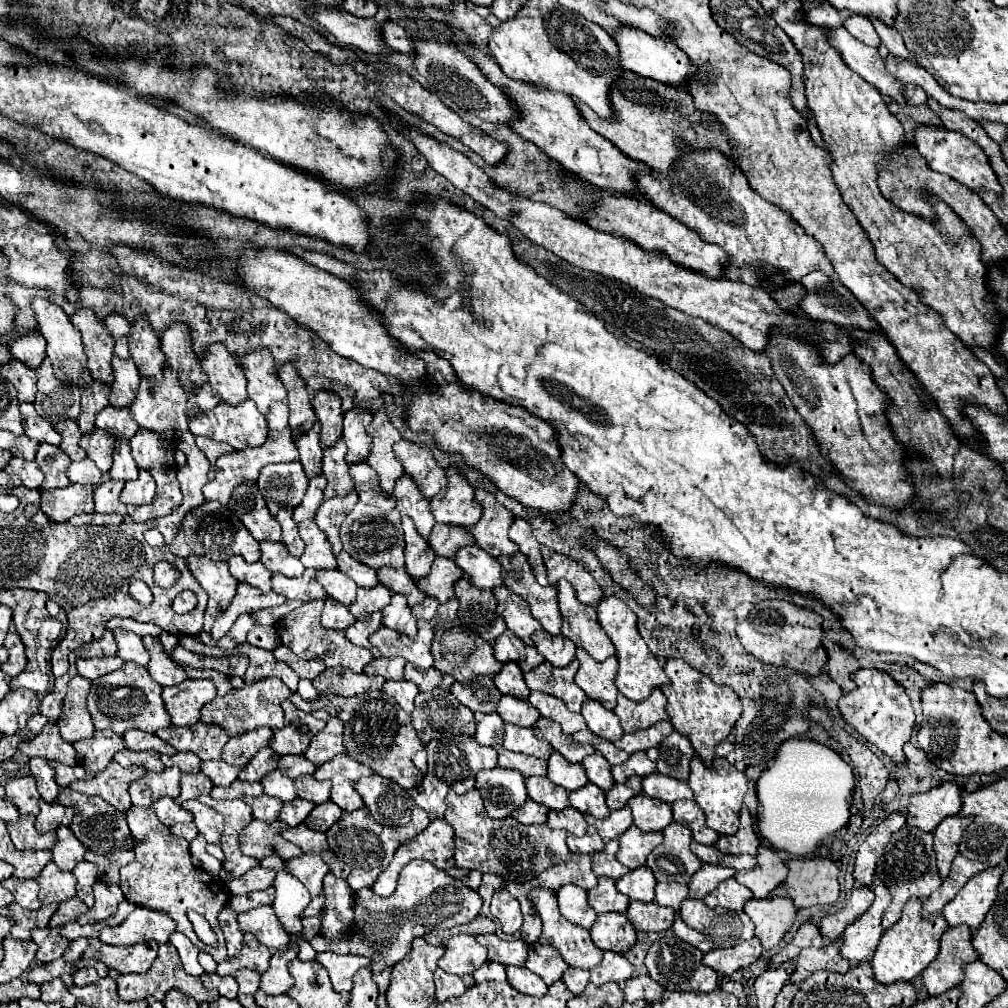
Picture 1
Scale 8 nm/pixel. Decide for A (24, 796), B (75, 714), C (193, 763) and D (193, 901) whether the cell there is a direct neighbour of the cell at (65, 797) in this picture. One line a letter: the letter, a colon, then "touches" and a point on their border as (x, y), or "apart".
A: apart
B: apart
C: apart
D: touches (128, 824)

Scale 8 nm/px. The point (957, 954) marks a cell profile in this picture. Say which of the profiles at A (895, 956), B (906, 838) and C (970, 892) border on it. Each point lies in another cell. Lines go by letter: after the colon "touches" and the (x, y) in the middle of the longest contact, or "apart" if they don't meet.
A: touches (938, 950)
B: apart
C: touches (963, 924)

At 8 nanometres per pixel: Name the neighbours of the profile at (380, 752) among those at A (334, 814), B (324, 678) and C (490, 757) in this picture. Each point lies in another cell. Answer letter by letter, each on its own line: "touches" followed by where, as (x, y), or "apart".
A: apart
B: touches (361, 693)
C: touches (418, 784)

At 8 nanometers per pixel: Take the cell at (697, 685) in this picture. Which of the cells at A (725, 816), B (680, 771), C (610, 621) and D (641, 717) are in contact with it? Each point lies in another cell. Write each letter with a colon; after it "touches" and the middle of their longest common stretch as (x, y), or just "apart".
A: touches (703, 761)
B: touches (687, 738)
C: touches (666, 675)
D: touches (666, 702)

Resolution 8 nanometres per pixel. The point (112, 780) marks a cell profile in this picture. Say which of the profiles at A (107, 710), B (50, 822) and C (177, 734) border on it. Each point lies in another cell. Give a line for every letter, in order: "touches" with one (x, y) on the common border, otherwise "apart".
A: apart
B: apart
C: apart

